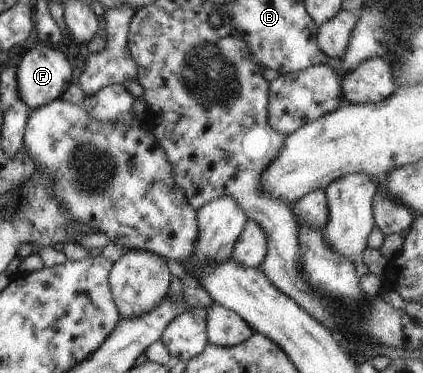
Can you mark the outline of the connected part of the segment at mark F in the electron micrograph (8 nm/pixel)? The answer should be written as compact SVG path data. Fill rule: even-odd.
M42 43L36 49L26 51L20 57L20 62L16 65L16 89L18 89L18 99L24 102L30 110L36 109L46 103L50 103L68 87L71 82L72 69L70 63L58 49Z

